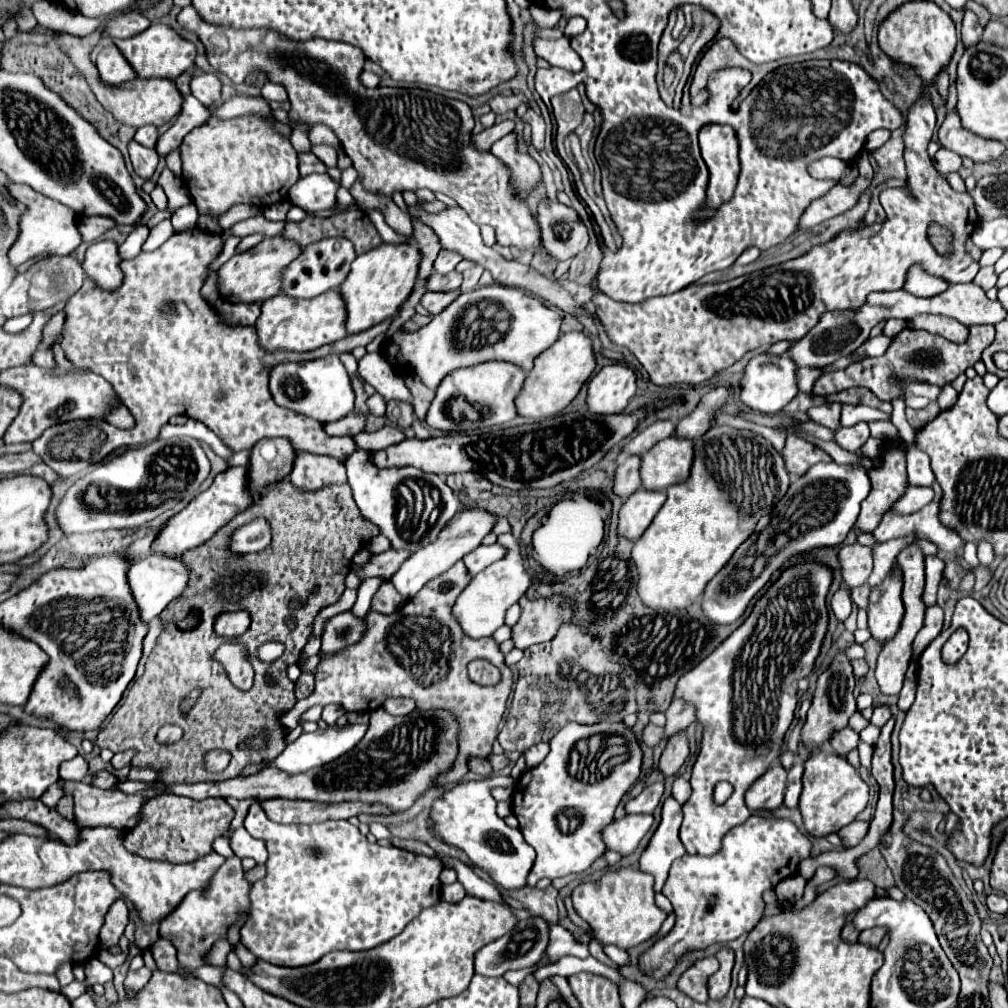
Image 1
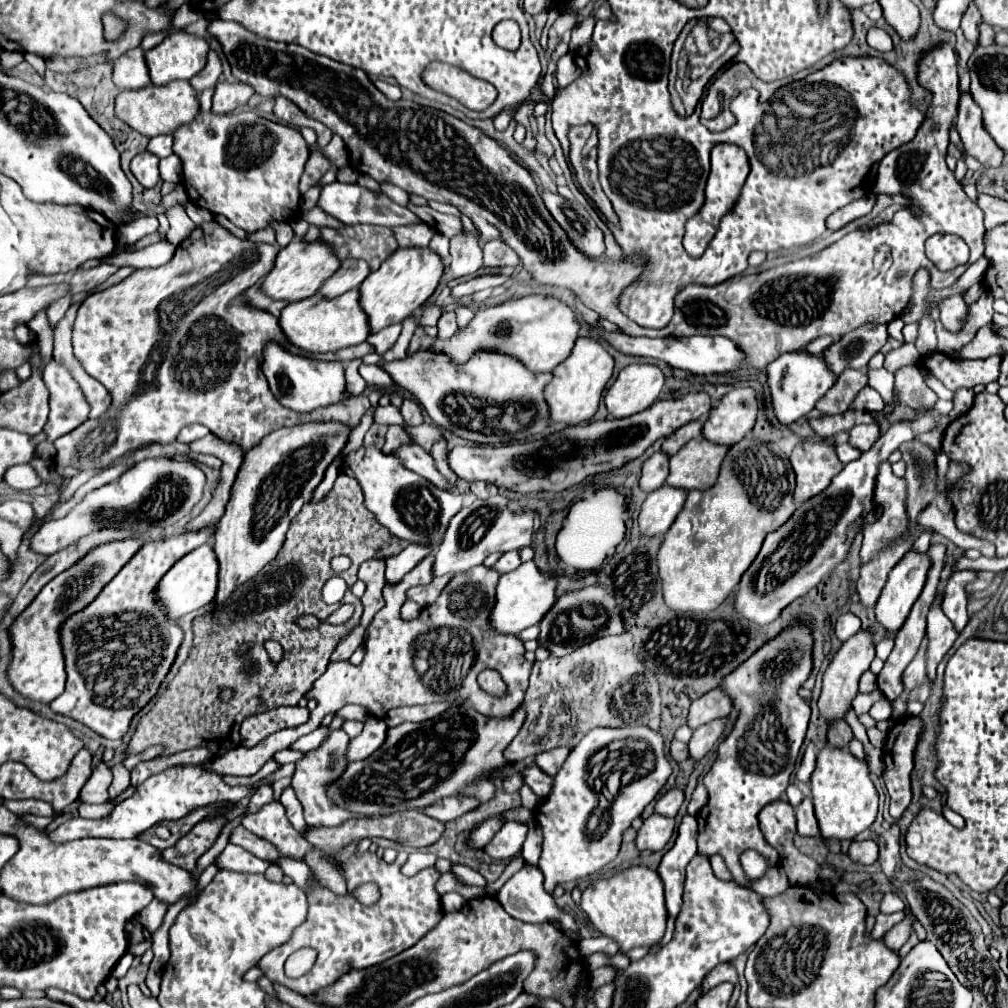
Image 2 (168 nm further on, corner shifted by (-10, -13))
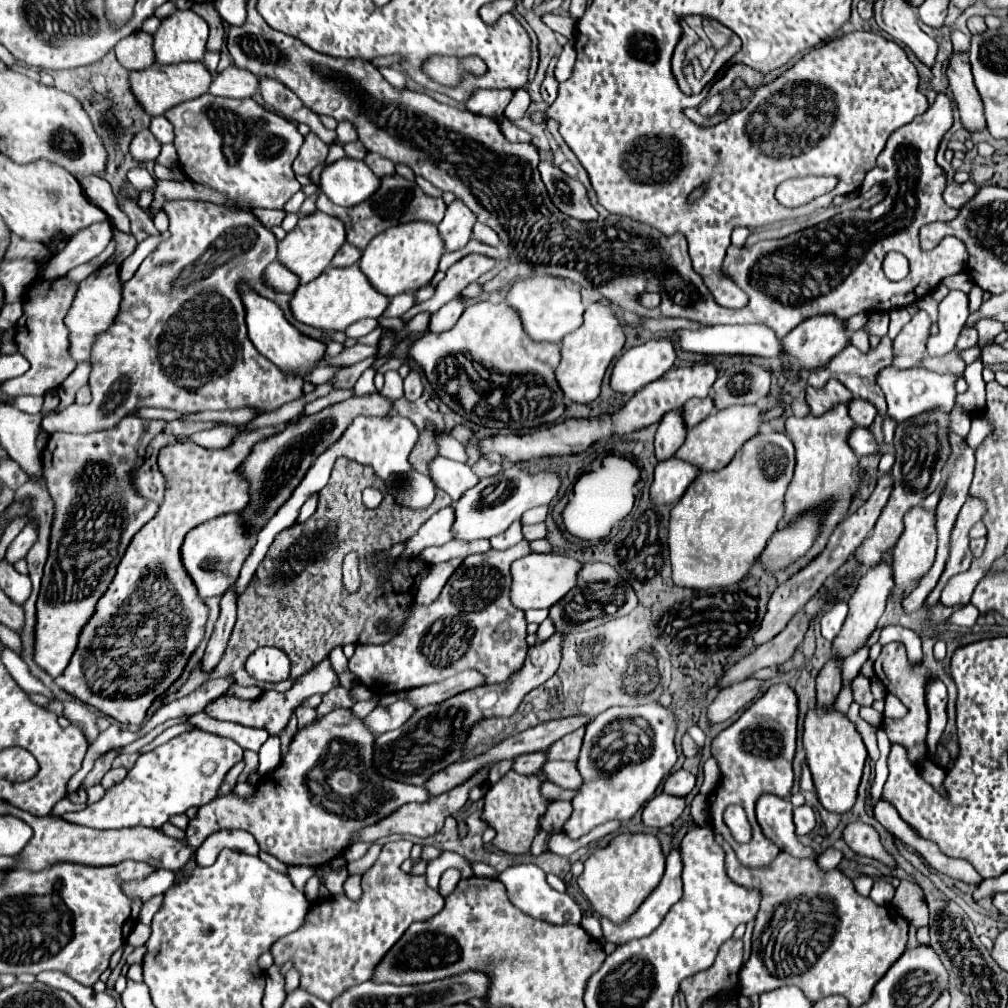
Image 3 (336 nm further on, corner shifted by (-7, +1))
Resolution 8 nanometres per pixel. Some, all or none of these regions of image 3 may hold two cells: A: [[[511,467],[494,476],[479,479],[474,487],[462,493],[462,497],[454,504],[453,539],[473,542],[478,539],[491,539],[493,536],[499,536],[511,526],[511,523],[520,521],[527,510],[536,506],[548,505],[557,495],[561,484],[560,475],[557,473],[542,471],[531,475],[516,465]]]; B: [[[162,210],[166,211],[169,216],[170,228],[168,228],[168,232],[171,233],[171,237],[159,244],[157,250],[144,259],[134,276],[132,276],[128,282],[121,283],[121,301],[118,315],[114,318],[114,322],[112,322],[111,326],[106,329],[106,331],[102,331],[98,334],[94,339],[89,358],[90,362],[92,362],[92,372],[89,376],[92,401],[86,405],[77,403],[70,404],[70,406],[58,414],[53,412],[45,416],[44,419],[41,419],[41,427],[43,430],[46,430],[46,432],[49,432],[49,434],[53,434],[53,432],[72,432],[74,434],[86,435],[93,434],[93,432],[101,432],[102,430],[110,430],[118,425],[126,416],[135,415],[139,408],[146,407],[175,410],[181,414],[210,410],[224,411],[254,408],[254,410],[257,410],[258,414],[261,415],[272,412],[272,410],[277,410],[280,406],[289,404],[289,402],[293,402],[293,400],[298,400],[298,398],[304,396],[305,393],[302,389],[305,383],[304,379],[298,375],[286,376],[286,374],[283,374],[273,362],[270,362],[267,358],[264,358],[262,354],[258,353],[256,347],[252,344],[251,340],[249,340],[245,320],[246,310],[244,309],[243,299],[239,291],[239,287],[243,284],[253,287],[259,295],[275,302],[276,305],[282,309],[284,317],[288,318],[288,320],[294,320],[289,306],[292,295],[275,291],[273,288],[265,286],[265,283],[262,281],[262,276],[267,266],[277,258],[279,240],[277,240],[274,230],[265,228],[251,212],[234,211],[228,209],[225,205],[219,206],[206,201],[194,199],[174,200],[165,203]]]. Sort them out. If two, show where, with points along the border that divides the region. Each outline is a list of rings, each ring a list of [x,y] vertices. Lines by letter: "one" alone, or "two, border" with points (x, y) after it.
A: one
B: one

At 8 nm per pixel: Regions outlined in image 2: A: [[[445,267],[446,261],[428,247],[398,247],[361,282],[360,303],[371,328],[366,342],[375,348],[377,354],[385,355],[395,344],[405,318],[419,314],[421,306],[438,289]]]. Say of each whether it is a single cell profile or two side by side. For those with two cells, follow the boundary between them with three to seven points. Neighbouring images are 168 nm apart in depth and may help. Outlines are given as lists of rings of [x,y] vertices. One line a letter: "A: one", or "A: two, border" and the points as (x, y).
A: two, border (401, 323), (397, 322), (387, 325), (383, 329), (371, 333)

